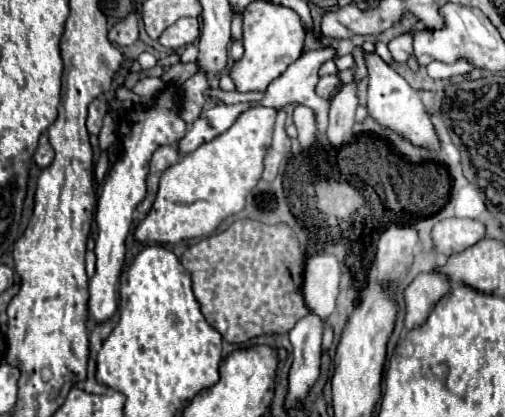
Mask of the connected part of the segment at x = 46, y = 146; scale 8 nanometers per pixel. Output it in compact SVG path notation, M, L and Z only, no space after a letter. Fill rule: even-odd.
M42 134L40 136L40 142L38 142L38 148L36 148L36 154L34 154L34 162L40 166L40 168L48 168L50 162L54 158L54 150L48 142L48 136Z

